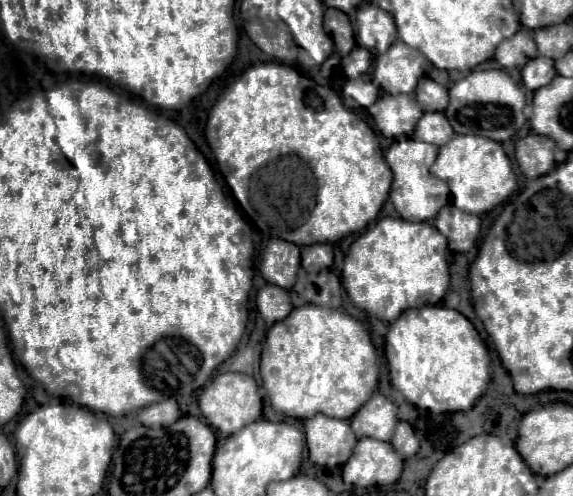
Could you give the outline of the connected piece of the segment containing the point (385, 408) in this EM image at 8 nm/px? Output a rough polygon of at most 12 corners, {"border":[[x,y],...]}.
{"border":[[377,392],[349,422],[357,438],[391,440],[397,406]]}

